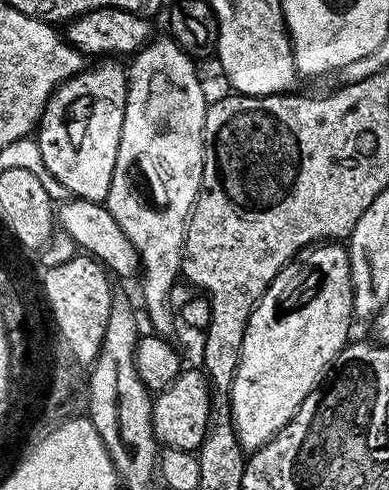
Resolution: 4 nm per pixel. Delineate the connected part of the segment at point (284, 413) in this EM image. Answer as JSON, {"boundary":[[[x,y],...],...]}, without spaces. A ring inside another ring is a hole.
{"boundary":[[[321,242],[310,247],[300,258],[286,264],[271,286],[267,286],[247,322],[241,361],[229,391],[235,434],[246,453],[252,454],[262,448],[276,432],[287,426],[287,422],[291,422],[307,394],[320,384],[333,359],[350,343],[349,323],[354,320],[349,254],[340,243]]]}

